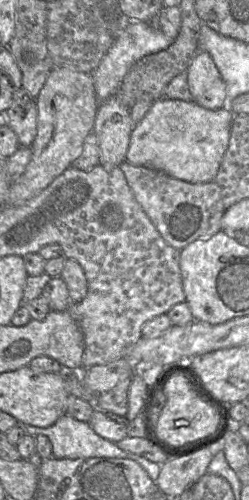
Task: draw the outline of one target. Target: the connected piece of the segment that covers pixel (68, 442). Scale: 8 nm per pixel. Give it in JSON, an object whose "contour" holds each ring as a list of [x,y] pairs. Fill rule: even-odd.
{"contour":[[[62,415],[53,425],[46,428],[39,428],[32,425],[24,426],[26,435],[46,436],[52,444],[52,457],[55,459],[83,459],[83,458],[127,458],[137,462],[156,482],[159,476],[161,465],[151,462],[144,457],[120,449],[115,443],[99,436],[88,422],[78,421],[69,415]]]}

